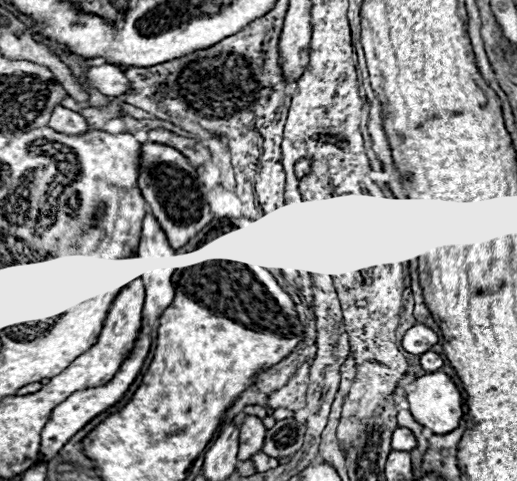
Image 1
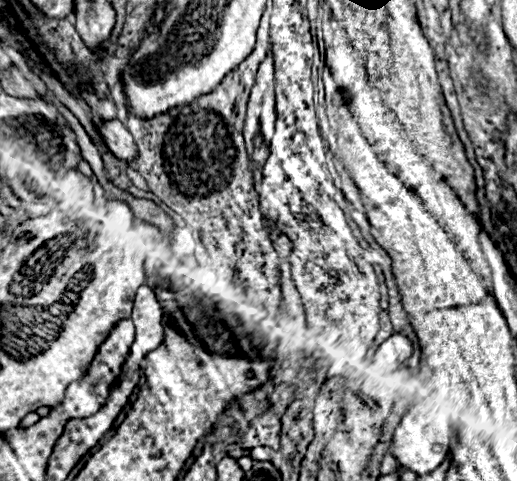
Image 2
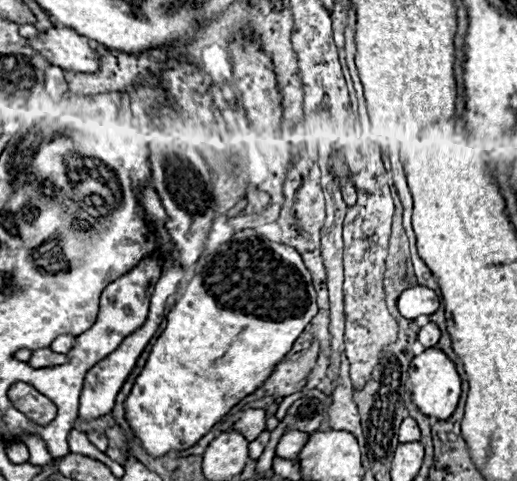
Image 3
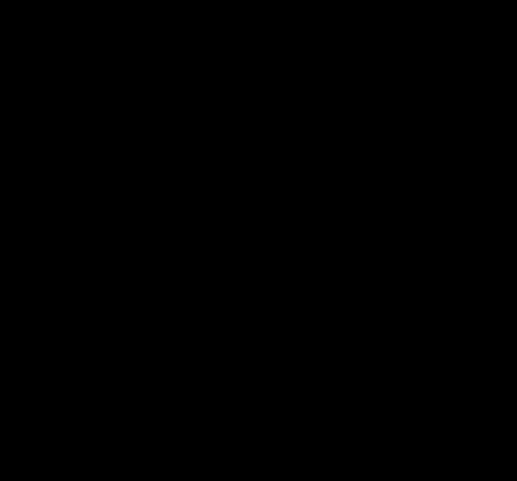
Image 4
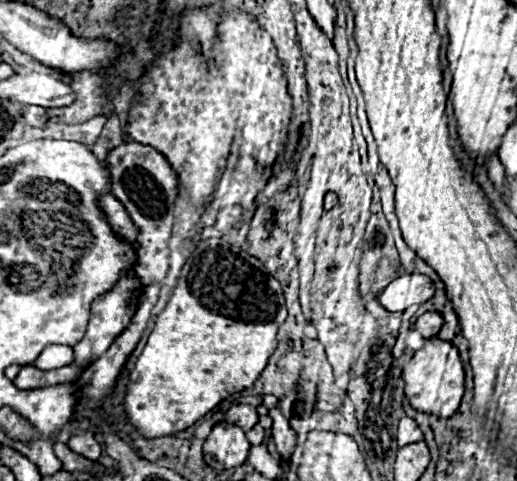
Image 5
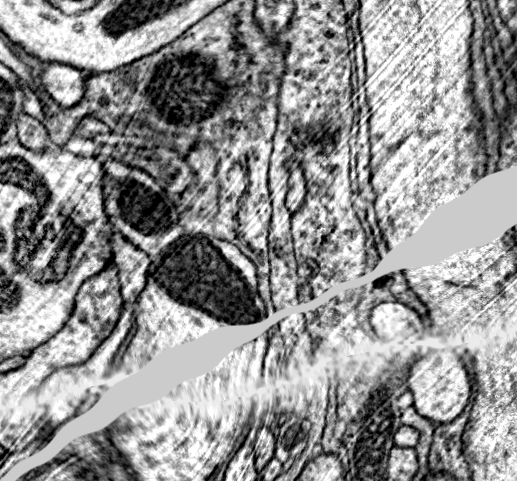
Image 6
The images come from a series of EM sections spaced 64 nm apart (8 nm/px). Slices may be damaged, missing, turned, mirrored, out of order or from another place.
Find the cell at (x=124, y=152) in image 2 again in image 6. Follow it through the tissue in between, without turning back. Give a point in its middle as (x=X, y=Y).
(x=69, y=87)

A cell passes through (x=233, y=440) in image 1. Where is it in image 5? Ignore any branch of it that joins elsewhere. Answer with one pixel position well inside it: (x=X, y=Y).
(x=227, y=447)

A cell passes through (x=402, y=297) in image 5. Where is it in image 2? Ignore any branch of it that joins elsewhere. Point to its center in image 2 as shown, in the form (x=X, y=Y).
(x=393, y=352)

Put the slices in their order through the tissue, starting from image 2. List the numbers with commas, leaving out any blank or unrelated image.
2, 1, 6, 3, 5

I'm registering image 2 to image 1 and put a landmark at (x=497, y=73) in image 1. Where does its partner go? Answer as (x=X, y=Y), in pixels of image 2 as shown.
(x=472, y=145)

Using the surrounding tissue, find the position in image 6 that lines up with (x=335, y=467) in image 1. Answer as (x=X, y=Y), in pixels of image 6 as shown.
(x=336, y=461)

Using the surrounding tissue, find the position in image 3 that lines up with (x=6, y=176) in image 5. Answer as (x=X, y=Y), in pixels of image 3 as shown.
(x=37, y=139)

